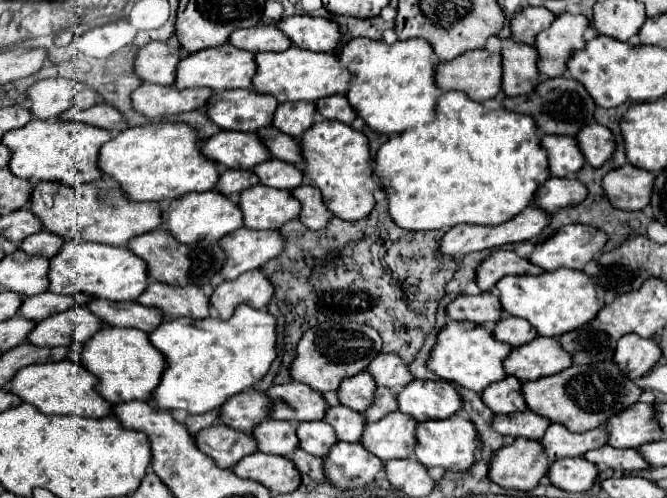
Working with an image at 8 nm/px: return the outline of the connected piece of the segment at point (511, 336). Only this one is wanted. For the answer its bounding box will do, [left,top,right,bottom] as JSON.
[493,316,535,346]

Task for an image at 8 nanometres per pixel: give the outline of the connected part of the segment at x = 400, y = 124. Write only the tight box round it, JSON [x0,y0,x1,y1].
[339,38,441,134]

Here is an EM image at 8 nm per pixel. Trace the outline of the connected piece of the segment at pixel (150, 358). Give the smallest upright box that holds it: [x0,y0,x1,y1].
[71,328,165,402]

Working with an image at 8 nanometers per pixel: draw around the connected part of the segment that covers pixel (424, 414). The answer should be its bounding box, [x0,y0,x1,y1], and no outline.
[397,380,459,422]

